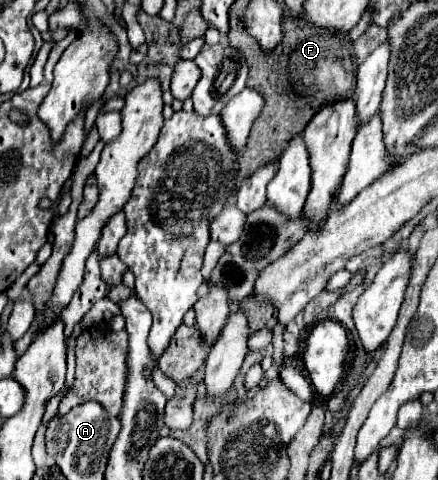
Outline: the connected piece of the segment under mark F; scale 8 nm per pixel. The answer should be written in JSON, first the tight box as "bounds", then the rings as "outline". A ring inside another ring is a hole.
{"bounds":[228,16,388,178],"outline":[[[288,16],[284,18],[284,40],[280,42],[280,46],[276,46],[272,54],[264,54],[260,46],[256,44],[256,40],[248,38],[248,34],[244,32],[246,32],[244,26],[236,26],[236,24],[230,26],[228,42],[234,50],[240,50],[240,54],[244,54],[250,66],[246,86],[252,90],[258,90],[258,94],[266,102],[262,114],[254,120],[254,126],[248,136],[248,144],[238,160],[240,176],[248,178],[260,166],[268,164],[274,158],[280,158],[290,138],[296,134],[302,134],[310,118],[324,104],[328,102],[332,104],[332,102],[350,98],[354,94],[358,62],[364,62],[364,58],[368,58],[368,54],[376,46],[388,40],[388,30],[372,24],[354,42],[354,48],[352,48],[352,40],[346,34],[330,36],[330,30],[314,28],[314,26],[304,24],[302,20],[296,22],[296,18]],[[280,100],[282,100],[282,112],[280,112]]]}

